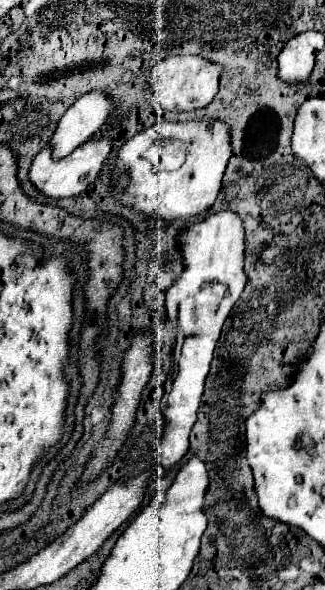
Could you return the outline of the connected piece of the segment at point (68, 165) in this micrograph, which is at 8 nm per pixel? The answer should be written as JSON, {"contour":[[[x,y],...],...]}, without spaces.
{"contour":[[[91,138],[91,140],[83,142],[81,146],[77,146],[75,152],[55,160],[53,150],[47,144],[31,164],[31,172],[29,172],[31,182],[35,184],[35,188],[39,188],[49,198],[77,196],[77,194],[85,192],[89,188],[89,184],[93,184],[99,178],[99,172],[103,170],[103,164],[111,150],[113,150],[113,138]]]}

